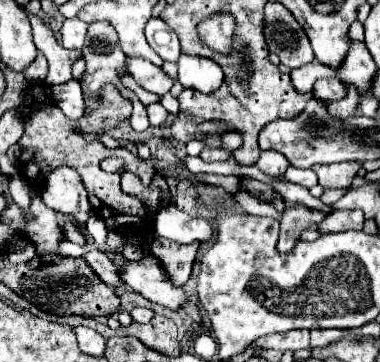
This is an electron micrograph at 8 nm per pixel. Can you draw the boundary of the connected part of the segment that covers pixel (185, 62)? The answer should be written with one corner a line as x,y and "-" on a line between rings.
180,55
178,81
184,87
192,87
202,93
212,93
222,85
222,69
214,61
204,57

